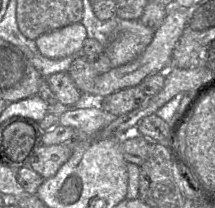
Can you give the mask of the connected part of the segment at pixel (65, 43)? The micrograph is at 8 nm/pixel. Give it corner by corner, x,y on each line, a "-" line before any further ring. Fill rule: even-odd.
74,23
38,37
35,42
39,52
50,59
79,55
87,39
87,30
81,23

